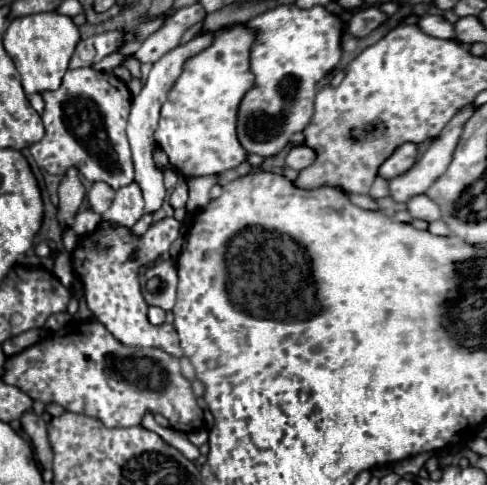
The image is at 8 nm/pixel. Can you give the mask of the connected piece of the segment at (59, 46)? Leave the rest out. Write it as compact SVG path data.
M57 11L15 17L9 23L3 37L5 51L13 59L27 95L59 89L59 83L69 67L69 59L77 43L79 43L79 27L73 23L71 17L61 15Z

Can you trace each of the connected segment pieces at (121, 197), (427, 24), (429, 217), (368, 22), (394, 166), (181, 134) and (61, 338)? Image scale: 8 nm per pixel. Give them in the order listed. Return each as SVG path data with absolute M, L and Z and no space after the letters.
M131 183L125 185L117 191L109 211L101 217L101 221L109 221L111 225L125 225L125 227L133 227L139 217L143 215L143 195L141 195L141 187L139 183Z
M423 15L423 17L419 17L417 27L431 37L453 39L453 23L449 23L441 15Z
M415 195L407 201L407 211L413 219L423 219L427 223L439 219L439 207L427 195Z
M365 7L353 13L351 21L349 21L349 33L353 37L365 37L369 35L373 29L377 29L383 21L387 19L385 13L381 13L377 7Z
M403 143L379 167L379 175L385 179L393 179L393 177L401 175L403 171L409 171L411 165L415 163L415 159L417 159L417 145L415 143Z
M237 23L219 29L213 43L183 63L183 71L171 87L161 107L155 141L169 157L169 163L189 177L219 175L247 159L247 151L237 139L239 103L255 85L249 69L249 53L257 31Z
M71 321L61 331L43 337L35 345L5 359L5 373L1 377L7 385L15 385L43 403L57 403L71 413L97 417L105 427L133 427L141 425L145 413L163 415L175 431L193 433L203 425L203 411L191 391L191 383L181 375L179 359L157 347L127 347L117 341L99 321Z

